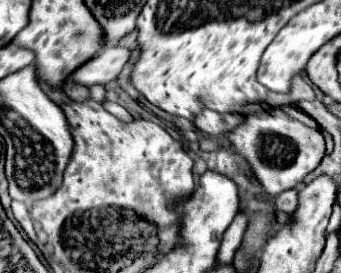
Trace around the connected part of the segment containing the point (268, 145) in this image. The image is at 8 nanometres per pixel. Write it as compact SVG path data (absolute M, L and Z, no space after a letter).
M275 108L261 109L244 119L229 135L229 141L235 153L249 161L251 171L269 195L277 197L283 191L297 187L323 161L325 140L320 130L305 127Z

